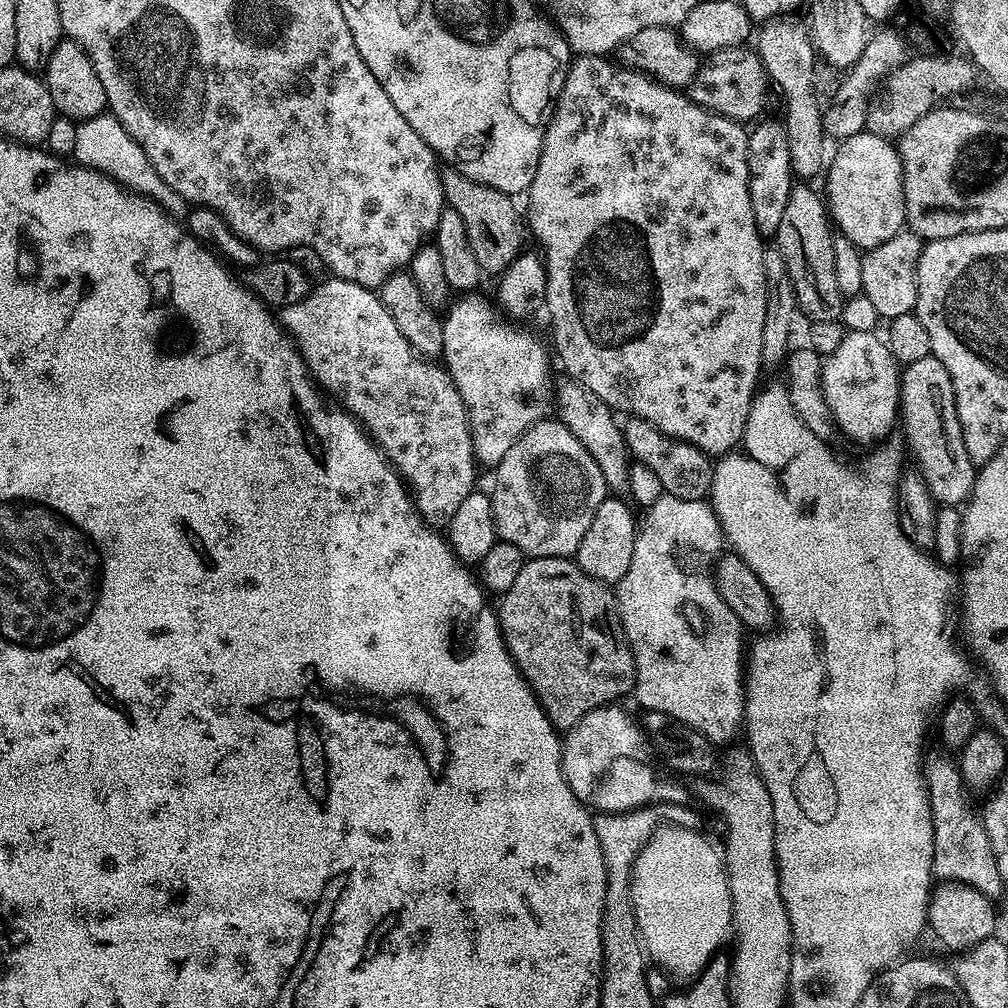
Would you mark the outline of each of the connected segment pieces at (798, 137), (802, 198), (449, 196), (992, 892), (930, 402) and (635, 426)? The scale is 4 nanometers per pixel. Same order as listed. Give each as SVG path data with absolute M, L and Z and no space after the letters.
M781 14L765 23L764 28L759 29L754 40L755 51L760 53L760 61L764 63L764 69L768 72L768 79L780 91L784 99L784 116L782 123L786 130L786 138L790 142L790 158L792 159L792 170L797 177L812 178L808 176L821 175L826 164L826 152L824 156L824 113L822 111L822 100L816 97L816 64L818 65L818 53L812 45L811 31L803 19L795 20L792 14Z
M793 183L790 202L782 213L782 223L774 237L775 247L780 249L794 286L796 307L809 316L809 321L830 322L843 317L846 297L838 290L838 278L834 278L834 246L832 245L833 225L825 197L811 188L811 183Z
M445 167L440 173L440 185L444 191L444 202L447 207L452 208L460 215L461 222L464 223L464 232L470 238L474 238L475 243L481 249L484 248L516 248L521 247L520 244L520 224L522 228L522 216L516 213L516 204L511 195L502 190L494 190L494 186L483 184L482 182L474 182L470 178L466 178L461 172L457 172L455 168Z
M928 756L922 760L924 785L928 788L928 814L934 830L934 858L932 875L937 881L949 885L964 885L995 898L1005 891L1005 884L998 874L998 862L990 850L990 838L986 838L981 813L972 809L968 801L969 789L960 773L959 763L948 756Z
M934 355L903 365L900 373L900 406L898 409L902 428L908 431L912 452L916 455L915 467L924 477L933 500L940 506L960 506L972 495L977 469L970 454L966 454L966 442L962 438L962 426L958 422L958 410L954 398L954 382L950 370Z
M629 415L625 420L628 421L623 422L622 431L629 457L637 464L649 467L667 495L683 500L703 500L711 493L713 457L698 450L698 446L667 436L662 430L658 430L658 426L646 422L642 418Z

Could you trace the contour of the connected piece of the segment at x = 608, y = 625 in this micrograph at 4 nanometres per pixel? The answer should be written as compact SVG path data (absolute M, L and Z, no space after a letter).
M567 556L525 559L518 578L514 578L510 590L503 592L499 600L500 629L508 653L557 730L573 728L590 710L619 701L619 696L627 692L629 695L635 689L636 663L620 625L615 591L601 580L590 578L590 574L577 566L575 559Z

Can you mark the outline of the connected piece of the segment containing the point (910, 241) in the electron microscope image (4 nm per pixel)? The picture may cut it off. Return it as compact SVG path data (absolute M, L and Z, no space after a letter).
M902 230L894 238L882 242L877 248L869 248L862 256L863 299L872 303L872 308L883 318L901 316L913 311L916 306L916 271L918 258L925 241L915 232Z

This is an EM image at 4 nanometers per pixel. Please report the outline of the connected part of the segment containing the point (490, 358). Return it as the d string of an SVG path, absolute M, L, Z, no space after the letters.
M461 295L443 317L442 363L462 394L477 461L495 466L522 434L553 415L558 388L552 385L553 361L543 342L534 333L508 324L512 323L509 317L493 301L492 305L486 297L476 295Z

